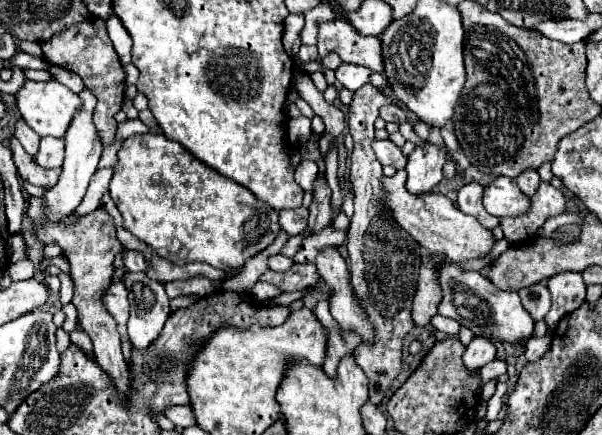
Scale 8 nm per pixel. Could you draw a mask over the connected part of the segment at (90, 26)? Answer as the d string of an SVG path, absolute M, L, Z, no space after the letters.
M90 18L88 22L74 24L70 28L64 28L60 34L54 34L50 40L42 42L42 52L44 60L68 68L70 72L78 74L84 82L84 86L98 98L96 112L94 112L94 124L98 128L98 134L102 138L102 144L108 146L114 142L116 134L116 120L114 114L120 110L120 104L124 100L124 84L126 84L126 74L122 70L120 58L108 38L108 32L104 28L104 20Z

